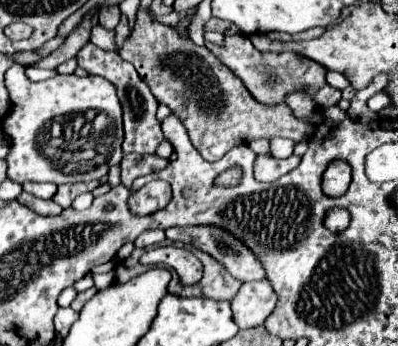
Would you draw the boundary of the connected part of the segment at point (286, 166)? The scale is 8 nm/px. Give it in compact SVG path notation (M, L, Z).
M292 154L286 159L277 159L271 155L257 155L254 163L254 178L258 182L274 182L280 176L288 174L300 163L300 157Z

